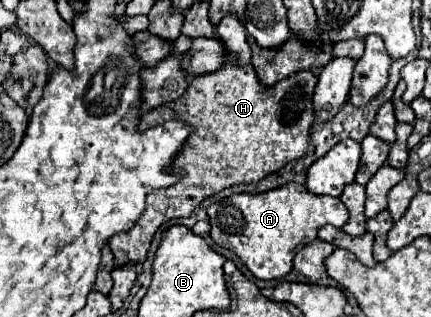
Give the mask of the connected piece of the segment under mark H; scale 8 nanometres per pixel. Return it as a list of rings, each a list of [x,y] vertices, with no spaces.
[[[225,64],[221,70],[195,76],[179,100],[145,112],[141,116],[139,130],[153,128],[157,118],[161,118],[163,122],[183,120],[185,124],[191,124],[191,134],[167,168],[179,180],[165,190],[149,192],[145,212],[131,232],[121,232],[107,240],[115,256],[115,266],[145,260],[157,228],[167,220],[189,218],[205,198],[221,192],[223,188],[243,182],[259,182],[267,174],[273,174],[303,156],[315,118],[311,104],[315,84],[317,76],[311,70],[305,70],[267,88],[259,84],[251,64],[247,68],[231,68]]]

